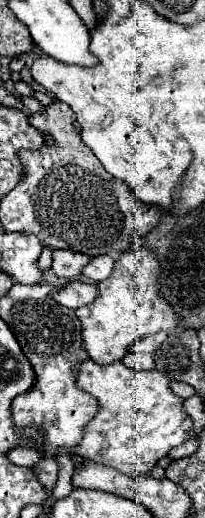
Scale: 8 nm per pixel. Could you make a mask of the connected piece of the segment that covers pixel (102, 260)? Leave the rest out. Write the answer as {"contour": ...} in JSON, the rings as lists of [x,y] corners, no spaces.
{"contour":[[[99,255],[99,257],[93,257],[91,263],[83,269],[83,275],[85,275],[87,279],[99,283],[99,281],[103,281],[103,279],[107,279],[107,277],[111,275],[113,263],[115,263],[113,255]]]}

